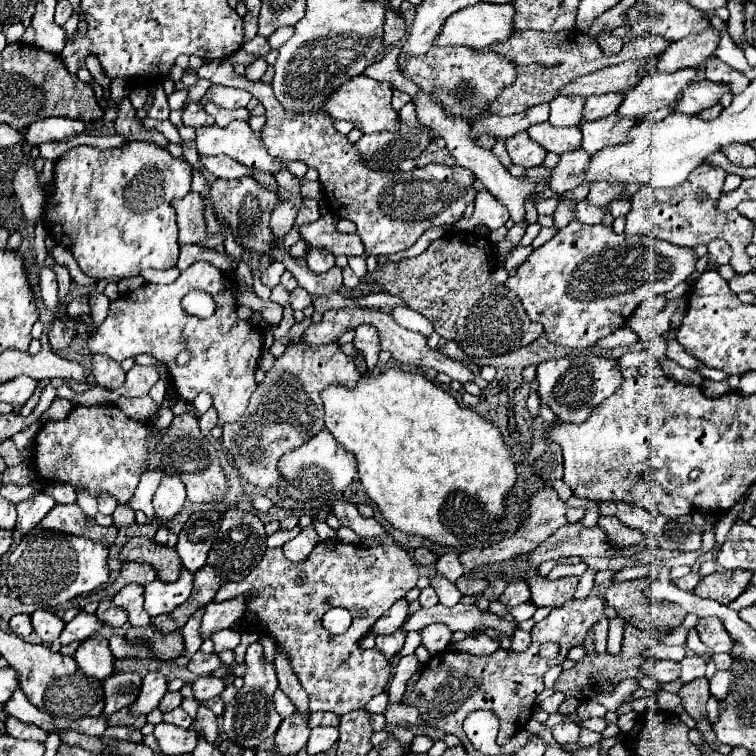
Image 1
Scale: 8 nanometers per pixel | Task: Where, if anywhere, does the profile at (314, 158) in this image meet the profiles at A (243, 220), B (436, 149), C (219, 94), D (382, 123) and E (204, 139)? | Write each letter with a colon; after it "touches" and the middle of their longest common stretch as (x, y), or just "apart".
A: apart
B: touches (437, 163)
C: touches (233, 86)
D: touches (328, 114)
E: touches (266, 148)

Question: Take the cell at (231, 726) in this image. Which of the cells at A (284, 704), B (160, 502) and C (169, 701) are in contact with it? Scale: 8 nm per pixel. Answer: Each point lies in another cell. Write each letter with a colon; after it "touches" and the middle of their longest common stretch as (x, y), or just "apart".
A: touches (274, 705)
B: apart
C: apart

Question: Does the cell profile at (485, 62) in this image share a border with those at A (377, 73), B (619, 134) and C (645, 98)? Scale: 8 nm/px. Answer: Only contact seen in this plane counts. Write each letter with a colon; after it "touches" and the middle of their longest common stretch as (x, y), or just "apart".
A: touches (407, 78)
B: apart
C: apart

